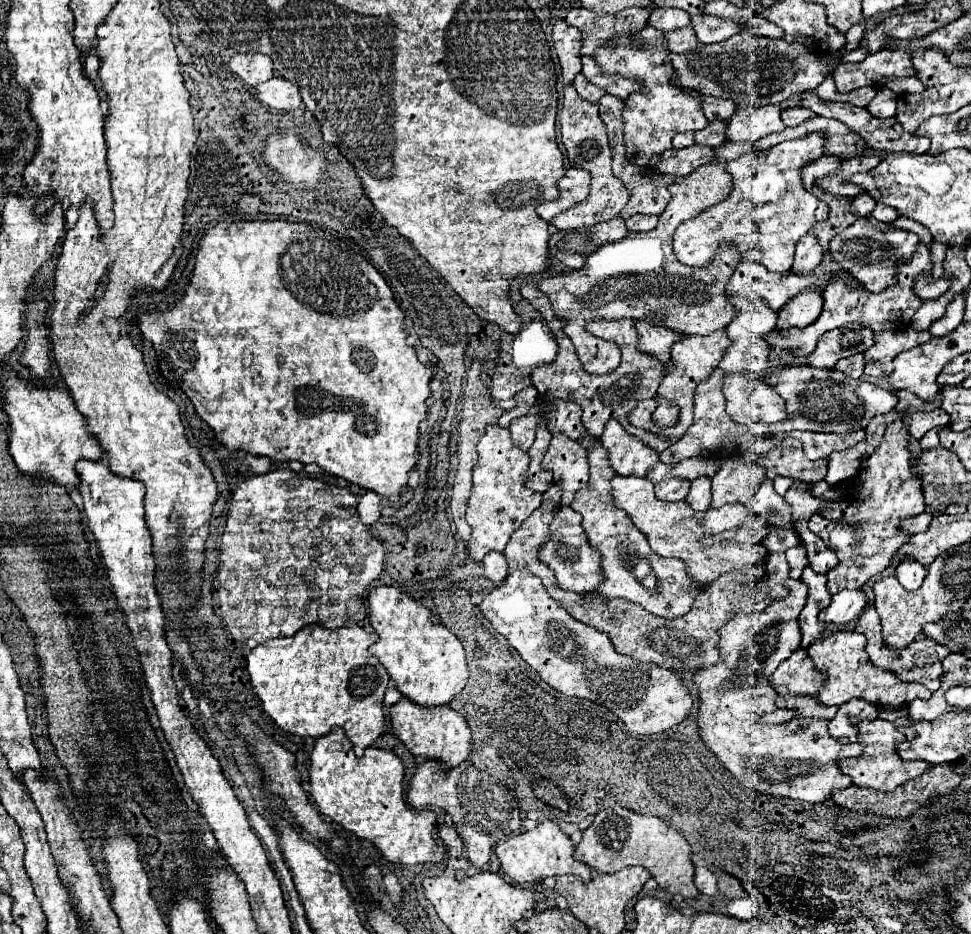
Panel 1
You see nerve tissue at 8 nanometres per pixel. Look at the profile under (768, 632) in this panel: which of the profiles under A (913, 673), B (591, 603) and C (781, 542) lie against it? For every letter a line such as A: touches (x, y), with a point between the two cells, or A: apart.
A: apart
B: touches (735, 618)
C: apart

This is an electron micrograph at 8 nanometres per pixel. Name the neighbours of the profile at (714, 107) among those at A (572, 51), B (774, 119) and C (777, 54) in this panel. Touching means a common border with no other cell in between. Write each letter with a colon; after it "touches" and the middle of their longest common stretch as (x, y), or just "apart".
A: apart
B: touches (731, 117)
C: touches (722, 98)

